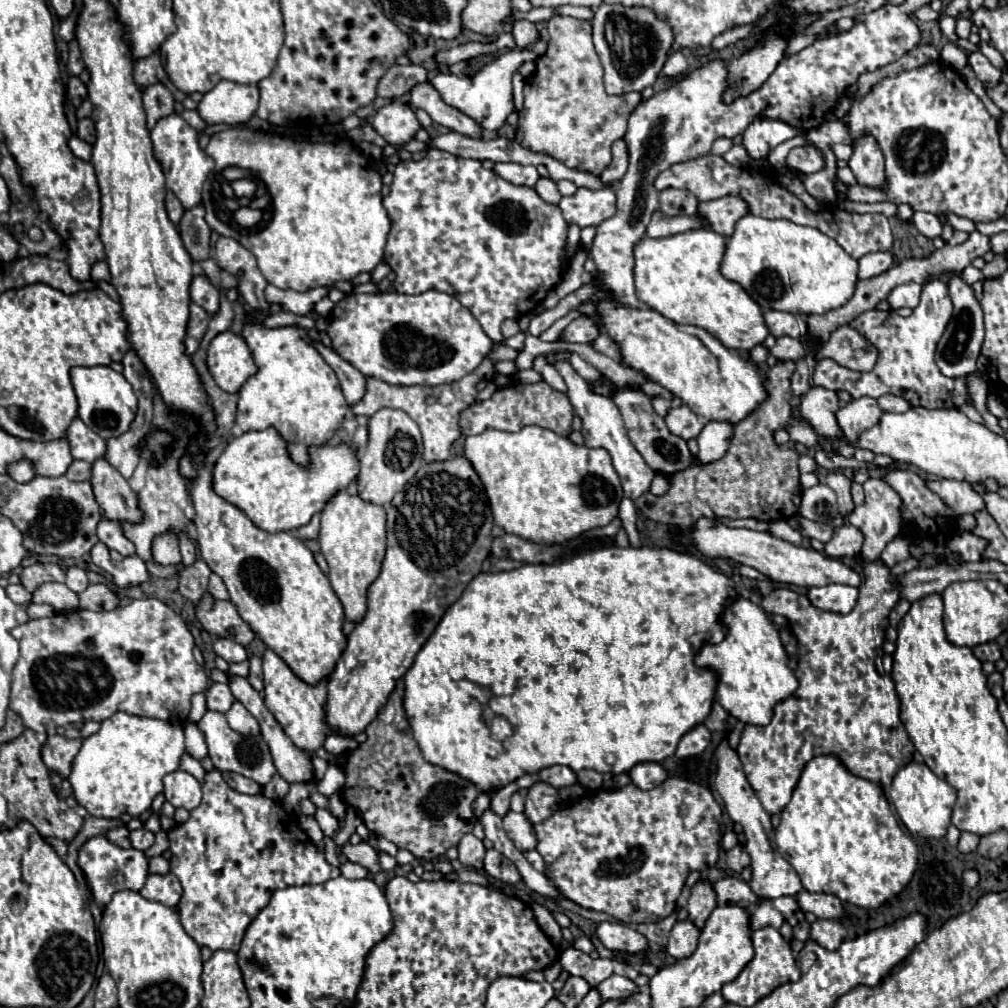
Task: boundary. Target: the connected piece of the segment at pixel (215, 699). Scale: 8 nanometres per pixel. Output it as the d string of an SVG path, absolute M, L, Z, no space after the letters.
M215 682L205 690L205 700L207 700L207 710L217 710L217 712L227 712L229 706L235 702L229 686L221 682Z

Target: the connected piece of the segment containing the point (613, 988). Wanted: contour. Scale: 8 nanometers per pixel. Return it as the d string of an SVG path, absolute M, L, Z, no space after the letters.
M613 974L607 980L603 980L597 986L597 990L601 992L601 998L603 1000L617 1000L617 998L627 998L627 996L639 992L639 986L633 980L625 978L625 976Z

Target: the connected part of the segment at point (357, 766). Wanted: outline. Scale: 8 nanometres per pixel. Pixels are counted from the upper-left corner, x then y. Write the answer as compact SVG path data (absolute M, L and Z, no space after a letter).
M403 680L397 682L393 692L389 694L385 706L379 710L377 718L365 728L367 740L359 744L353 750L345 752L345 760L341 764L345 774L345 786L343 786L343 798L349 806L355 806L361 812L361 818L369 832L375 836L383 836L389 842L393 842L397 848L405 848L413 852L419 860L435 860L447 852L447 848L457 846L461 836L469 834L473 826L479 822L479 818L473 816L473 800L477 798L477 788L463 780L461 776L429 764L411 734L411 726L405 718L403 710Z

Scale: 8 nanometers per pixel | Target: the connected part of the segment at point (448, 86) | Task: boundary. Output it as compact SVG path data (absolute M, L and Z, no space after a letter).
M511 50L497 56L495 62L483 66L475 76L455 76L449 72L441 72L431 78L431 84L439 90L443 102L451 104L453 108L461 110L463 114L471 116L477 124L481 124L487 130L497 130L507 120L513 106L513 90L511 90L511 78L517 72L517 68L527 60L537 58L531 50Z

